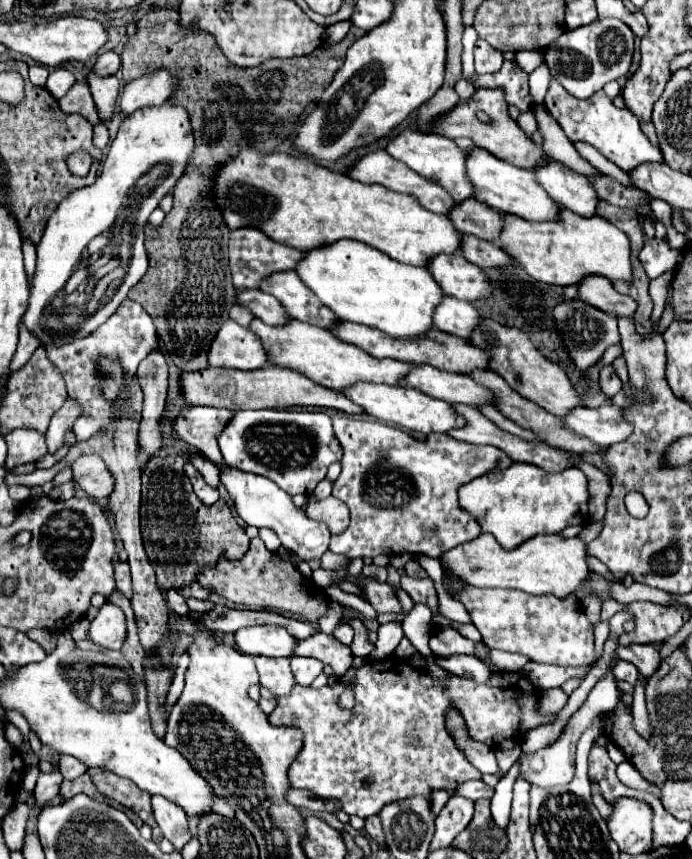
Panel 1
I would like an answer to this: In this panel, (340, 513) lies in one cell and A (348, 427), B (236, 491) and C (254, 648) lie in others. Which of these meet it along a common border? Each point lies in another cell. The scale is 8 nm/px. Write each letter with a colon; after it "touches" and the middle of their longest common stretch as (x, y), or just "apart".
A: touches (348, 513)
B: touches (320, 520)
C: apart

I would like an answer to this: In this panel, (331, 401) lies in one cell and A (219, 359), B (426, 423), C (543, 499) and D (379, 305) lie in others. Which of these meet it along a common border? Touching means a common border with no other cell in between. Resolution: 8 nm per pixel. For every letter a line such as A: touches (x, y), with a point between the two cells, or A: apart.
A: touches (238, 368)
B: touches (353, 402)
C: apart
D: apart

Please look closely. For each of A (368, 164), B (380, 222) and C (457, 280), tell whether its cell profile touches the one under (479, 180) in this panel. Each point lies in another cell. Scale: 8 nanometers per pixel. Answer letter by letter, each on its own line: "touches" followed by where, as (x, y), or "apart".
A: apart
B: apart
C: apart

